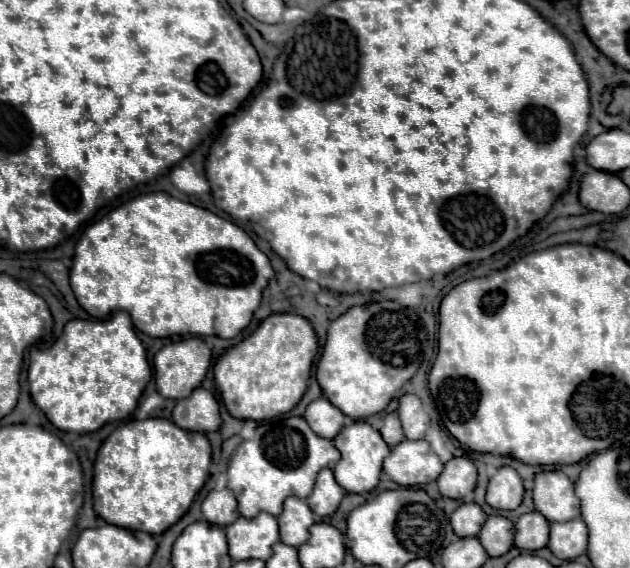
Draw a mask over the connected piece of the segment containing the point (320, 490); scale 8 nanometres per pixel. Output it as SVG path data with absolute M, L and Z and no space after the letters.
M330 468L320 470L316 478L316 486L312 490L312 512L316 516L328 516L334 514L340 500L344 498L344 490L334 480L334 474Z

